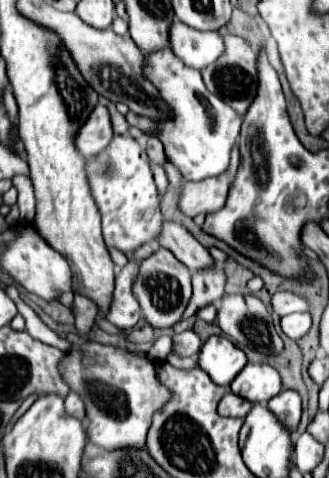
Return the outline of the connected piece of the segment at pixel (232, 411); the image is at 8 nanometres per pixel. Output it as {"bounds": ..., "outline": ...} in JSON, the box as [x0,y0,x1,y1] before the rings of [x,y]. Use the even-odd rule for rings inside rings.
{"bounds":[217,392,251,418],"outline":[[[233,392],[225,394],[225,398],[221,398],[219,406],[217,406],[217,412],[221,416],[229,416],[229,418],[245,418],[245,414],[251,410],[251,402],[235,396]]]}

